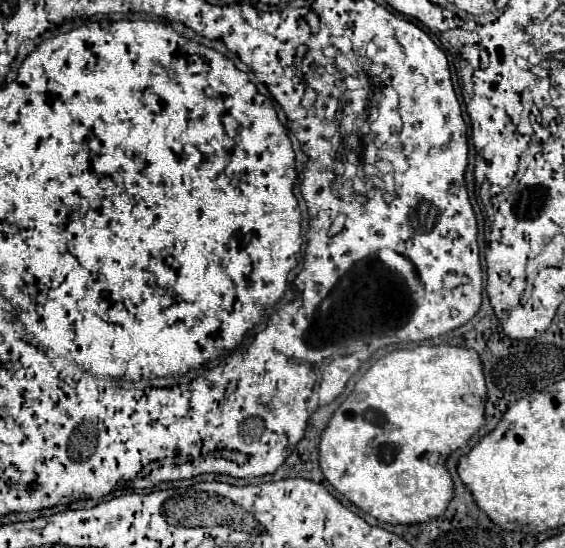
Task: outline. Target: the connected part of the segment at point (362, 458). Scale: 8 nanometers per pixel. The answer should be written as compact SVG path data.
M439 341L431 342L431 345L417 345L417 347L409 347L409 349L395 349L387 355L383 355L381 359L377 359L373 363L373 367L357 381L353 393L345 399L345 403L341 403L341 407L335 411L335 415L331 417L327 429L323 431L321 437L321 445L319 445L319 465L323 469L325 479L351 503L355 503L359 509L363 509L365 513L369 513L371 517L391 523L391 525L411 525L411 523L425 523L431 521L439 515L445 513L447 505L453 499L453 477L445 467L445 459L461 449L467 447L469 439L485 425L485 401L487 401L487 385L485 385L485 375L483 375L483 363L479 359L479 353L475 349L465 349L465 347L453 347L453 345Z

